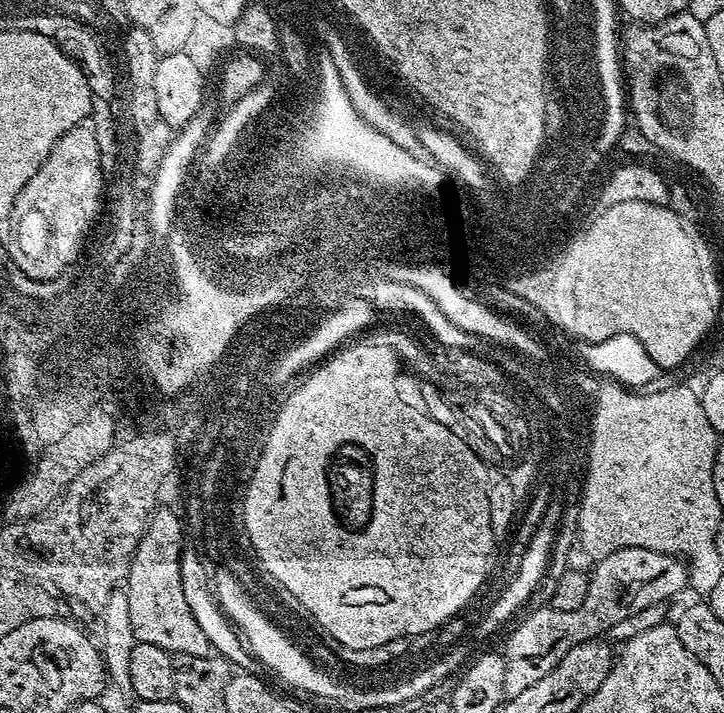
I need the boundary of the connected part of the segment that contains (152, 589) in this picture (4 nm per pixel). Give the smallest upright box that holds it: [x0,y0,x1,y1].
[126,507,186,648]

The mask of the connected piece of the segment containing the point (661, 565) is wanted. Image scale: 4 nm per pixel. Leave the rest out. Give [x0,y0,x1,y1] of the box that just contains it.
[504,548,688,697]

